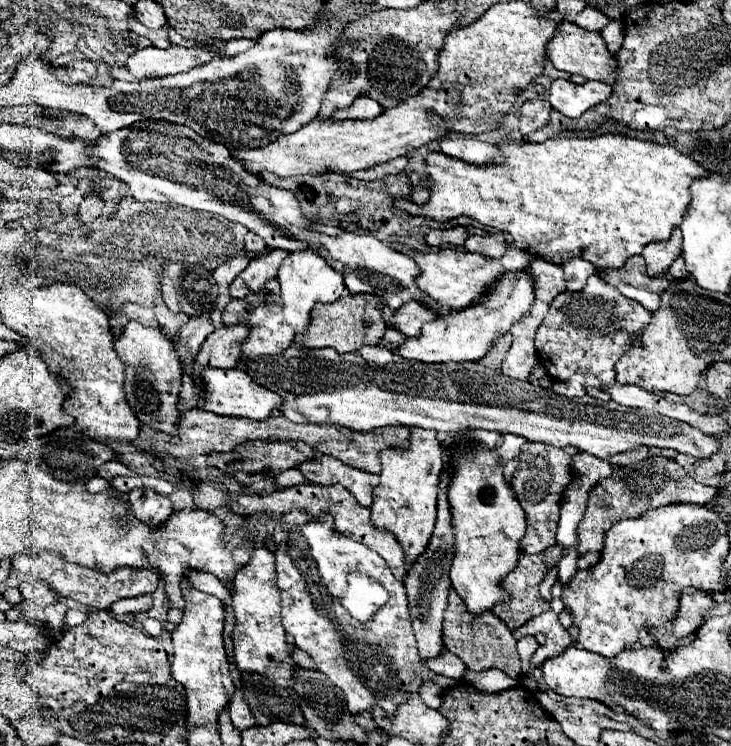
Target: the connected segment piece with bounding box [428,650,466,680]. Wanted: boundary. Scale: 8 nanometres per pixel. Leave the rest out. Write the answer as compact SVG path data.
M446 650L440 658L430 660L428 668L430 668L432 672L436 672L436 674L442 674L442 676L448 676L448 678L458 678L458 680L462 680L462 674L464 674L464 668L466 668L466 666L464 666L456 656L452 656L452 654Z

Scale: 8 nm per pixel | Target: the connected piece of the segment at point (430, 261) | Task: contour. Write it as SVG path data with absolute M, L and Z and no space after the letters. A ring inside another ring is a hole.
M444 248L438 252L420 252L420 250L408 250L408 254L420 268L420 276L416 278L416 286L430 298L434 298L438 304L442 304L444 310L460 310L474 302L478 302L484 294L484 290L504 272L518 272L524 270L528 264L528 254L520 252L520 248L506 250L502 258L486 258L482 254L474 252L462 252L456 248Z

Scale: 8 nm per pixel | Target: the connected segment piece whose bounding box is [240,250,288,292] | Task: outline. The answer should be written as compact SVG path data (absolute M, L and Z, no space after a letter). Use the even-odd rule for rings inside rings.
M272 250L264 256L258 256L240 272L240 278L250 286L250 290L258 292L264 286L264 282L276 278L276 272L286 256L286 250Z

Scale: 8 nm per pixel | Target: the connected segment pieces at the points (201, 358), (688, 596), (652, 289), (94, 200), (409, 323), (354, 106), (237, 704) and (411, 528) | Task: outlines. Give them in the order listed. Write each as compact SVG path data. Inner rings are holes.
M236 324L236 326L226 326L208 340L204 340L200 352L194 358L194 384L198 392L204 392L200 384L200 372L204 368L236 368L238 356L240 356L240 342L244 342L244 336L248 336L248 326L246 324Z
M684 588L680 594L680 608L670 620L670 636L680 640L682 636L692 634L702 622L706 612L712 608L712 598L706 592L696 588Z
M632 256L632 260L628 260L624 264L624 268L604 270L598 276L604 282L616 286L626 298L640 302L650 312L654 312L658 308L660 294L662 294L662 290L668 288L668 278L664 274L662 276L646 274L642 256Z
M98 192L86 194L82 204L80 204L80 210L78 210L80 222L84 226L90 226L90 222L102 214L102 208L104 208L104 200L102 200L102 196Z
M410 300L408 304L402 304L400 310L396 310L396 314L390 318L390 326L400 330L408 338L416 338L420 336L420 328L436 318L438 316L436 312L432 312L432 308L424 308L424 304L416 304L416 300Z
M358 96L348 108L340 108L332 114L332 120L346 120L346 118L374 118L382 112L382 106L368 98L368 96Z
M240 690L234 692L234 698L230 702L228 712L230 712L234 728L238 728L238 730L246 730L246 728L250 728L250 726L256 724L256 720L252 718L252 714L248 710L248 704L246 704L246 700L244 700L244 696L242 696Z
M410 428L408 446L386 448L384 452L380 452L380 462L380 484L374 488L374 504L370 506L372 522L382 530L390 530L402 544L406 560L414 562L416 556L424 552L436 524L438 484L444 468L438 432Z

